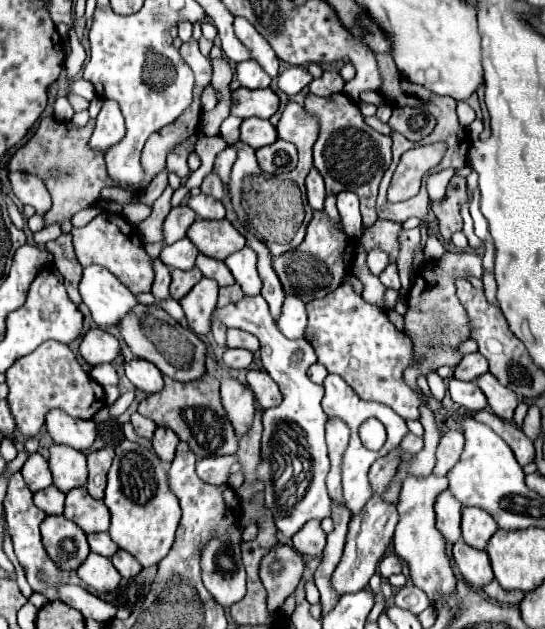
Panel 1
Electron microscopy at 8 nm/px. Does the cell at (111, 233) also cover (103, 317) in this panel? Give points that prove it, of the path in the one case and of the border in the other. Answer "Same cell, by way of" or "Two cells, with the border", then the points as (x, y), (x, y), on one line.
Two cells, with the border (83, 268), (95, 264), (105, 267), (112, 275), (118, 278), (118, 281), (124, 287), (127, 287), (136, 296)

